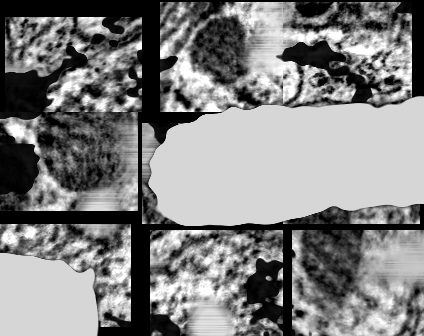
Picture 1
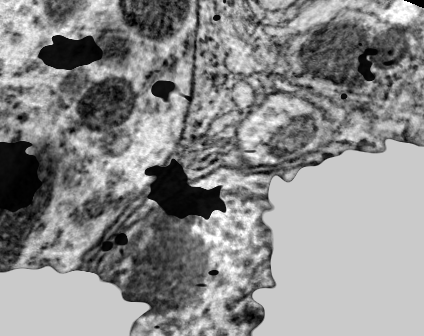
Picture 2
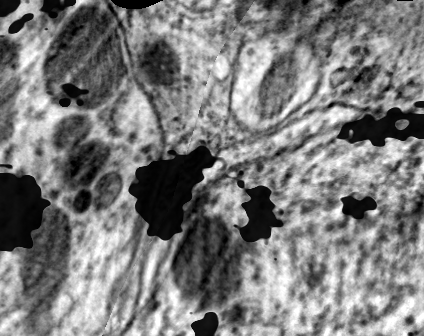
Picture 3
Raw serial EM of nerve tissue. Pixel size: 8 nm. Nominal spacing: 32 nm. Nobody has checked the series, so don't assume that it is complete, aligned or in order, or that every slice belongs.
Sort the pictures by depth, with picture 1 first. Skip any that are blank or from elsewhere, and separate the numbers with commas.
1, 3, 2

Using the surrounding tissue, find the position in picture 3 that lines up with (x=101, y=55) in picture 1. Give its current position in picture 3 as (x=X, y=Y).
(x=248, y=140)

